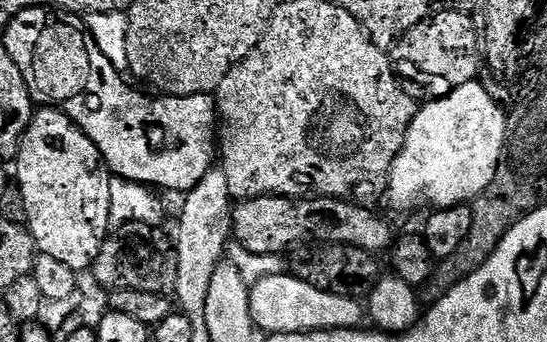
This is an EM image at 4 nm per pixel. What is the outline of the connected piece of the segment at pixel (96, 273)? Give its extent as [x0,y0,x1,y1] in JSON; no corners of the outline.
[91,221,179,295]

